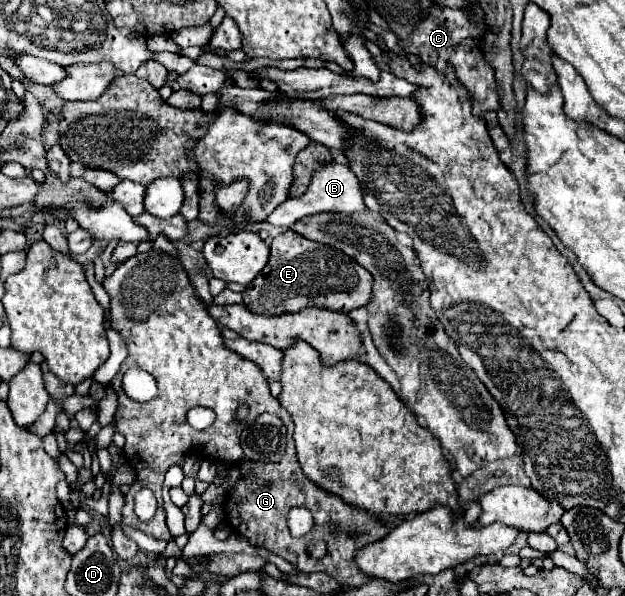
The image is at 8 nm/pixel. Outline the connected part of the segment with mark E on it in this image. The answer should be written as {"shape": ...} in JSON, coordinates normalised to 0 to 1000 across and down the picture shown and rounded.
{"shape":[[[467,384],[445,394],[432,408],[432,441],[406,475],[390,485],[390,512],[410,529],[454,529],[474,525],[486,515],[522,515],[531,522],[560,525],[589,512],[595,498],[595,461],[576,448],[554,424],[496,404]]]}

